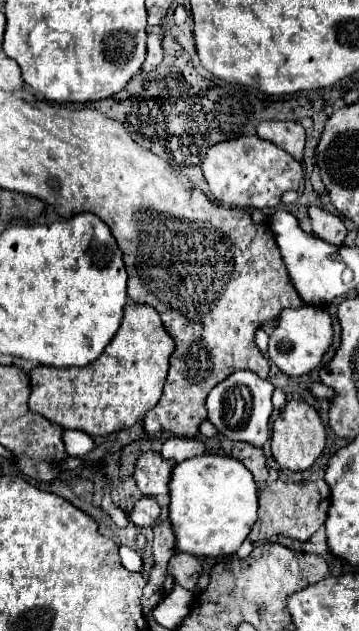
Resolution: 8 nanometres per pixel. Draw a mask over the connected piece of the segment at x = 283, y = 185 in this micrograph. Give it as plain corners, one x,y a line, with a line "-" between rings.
237,137
213,145
203,163
203,175
207,179
213,197
227,207
255,207
273,209
279,205
281,195
289,189
297,189
303,177
301,165
291,159
281,147
271,141
255,137

